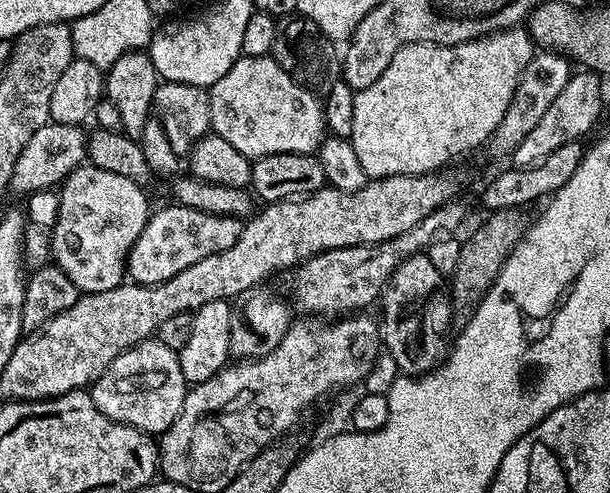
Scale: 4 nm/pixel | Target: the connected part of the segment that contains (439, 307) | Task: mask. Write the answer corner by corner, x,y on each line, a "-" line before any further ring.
426,254
405,258
393,270
387,280
387,287
383,289
381,305
383,304
383,320
381,316
381,344
385,352
392,356
398,371
405,376
425,375
438,368
447,358
449,351
449,336
447,340
447,327
453,324
453,301
449,295
445,277
437,272
436,267

